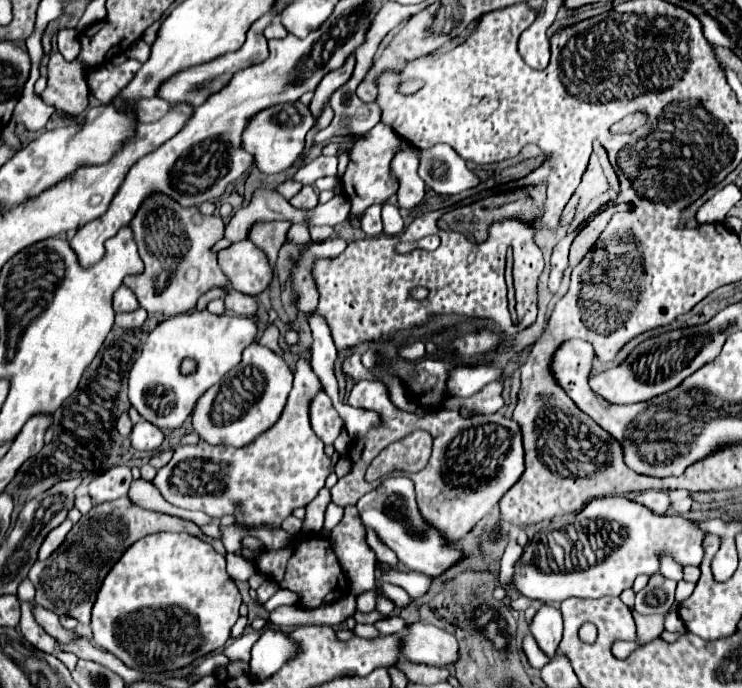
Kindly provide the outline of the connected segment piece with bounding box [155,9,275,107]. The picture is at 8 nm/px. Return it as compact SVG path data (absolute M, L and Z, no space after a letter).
M272 9L261 18L257 19L253 25L251 25L251 31L247 33L247 41L243 43L241 49L237 49L235 53L227 53L227 55L221 55L209 63L201 63L201 65L195 65L195 67L189 67L189 69L183 69L179 73L175 73L171 79L163 81L159 91L155 93L155 97L161 97L169 103L189 103L193 107L199 107L211 93L219 91L221 87L225 87L229 83L229 79L249 67L249 65L255 65L255 63L261 63L263 59L267 59L267 39L263 37L263 29L267 27L275 16L275 12Z

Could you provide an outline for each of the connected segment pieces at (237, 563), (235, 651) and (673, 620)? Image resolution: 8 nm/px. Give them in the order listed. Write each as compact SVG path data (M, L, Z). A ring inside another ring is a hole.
M227 553L227 573L233 581L247 581L253 573L255 573L255 567L245 561L241 555L237 553Z
M249 631L249 633L241 635L239 639L231 641L231 643L223 649L223 653L229 657L229 661L237 661L237 659L249 661L249 659L251 659L251 647L255 645L257 639L259 639L259 631Z
M671 613L671 615L667 615L665 629L671 631L671 633L681 633L681 631L685 631L685 625L683 625L683 621L681 621L681 617L677 613Z

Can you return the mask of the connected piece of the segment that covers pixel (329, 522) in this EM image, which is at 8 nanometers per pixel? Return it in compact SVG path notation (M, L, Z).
M331 502L326 509L324 528L325 531L332 531L332 529L339 523L343 516L344 509Z

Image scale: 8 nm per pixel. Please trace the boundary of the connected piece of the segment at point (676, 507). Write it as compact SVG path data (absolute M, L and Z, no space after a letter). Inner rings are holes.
M669 493L671 495L671 509L669 509L669 513L673 513L673 515L683 515L683 513L687 513L689 509L691 509L691 499L685 495L685 493L681 493L681 495L677 495L677 493Z

